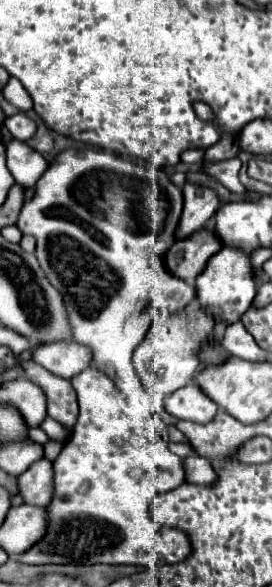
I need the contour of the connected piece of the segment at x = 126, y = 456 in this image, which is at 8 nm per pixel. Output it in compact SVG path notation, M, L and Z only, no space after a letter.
M156 421L152 431L86 431L74 429L54 461L54 499L48 505L48 533L30 551L22 553L18 561L30 565L42 563L72 563L72 565L144 565L158 569L162 565L180 563L192 555L188 533L178 527L158 525L152 519L150 505L154 495L172 491L186 483L184 459L166 449L166 429Z

